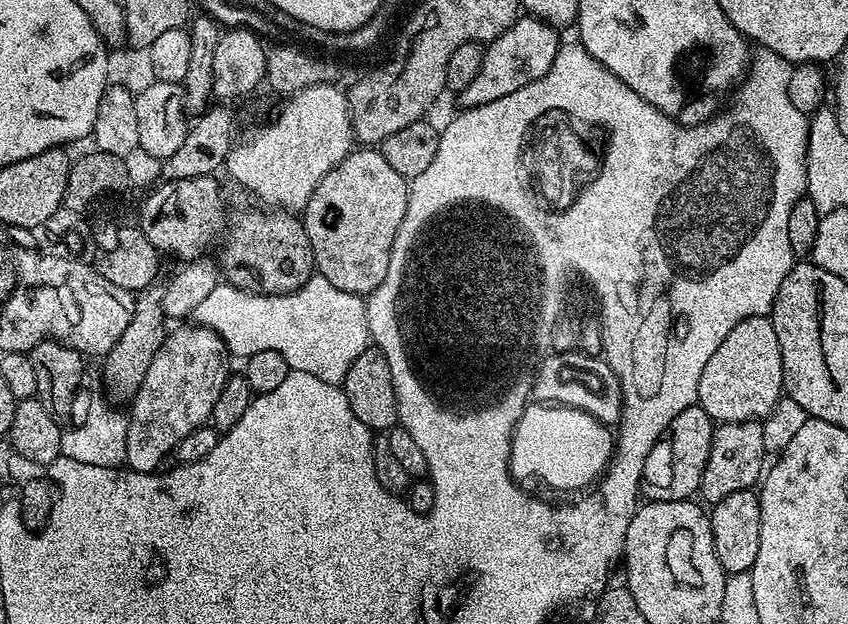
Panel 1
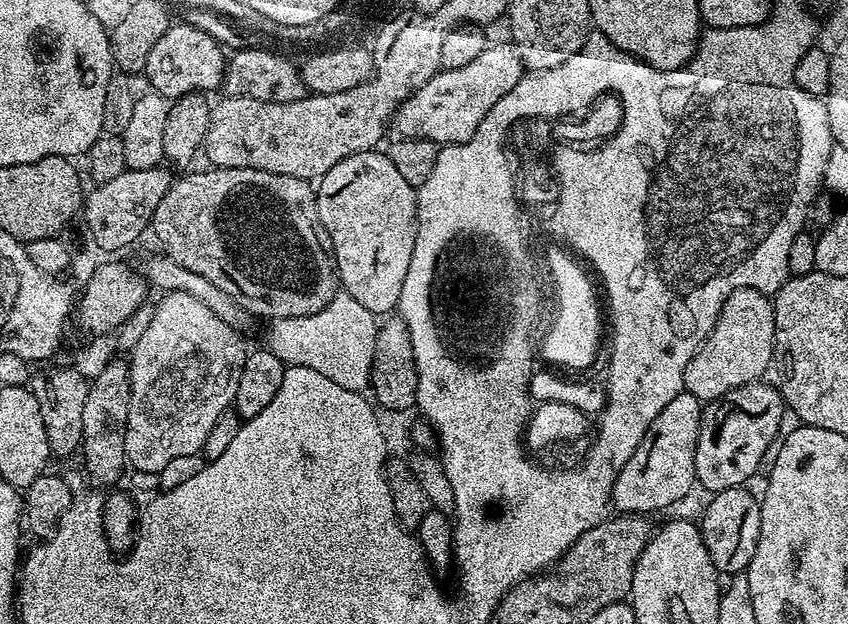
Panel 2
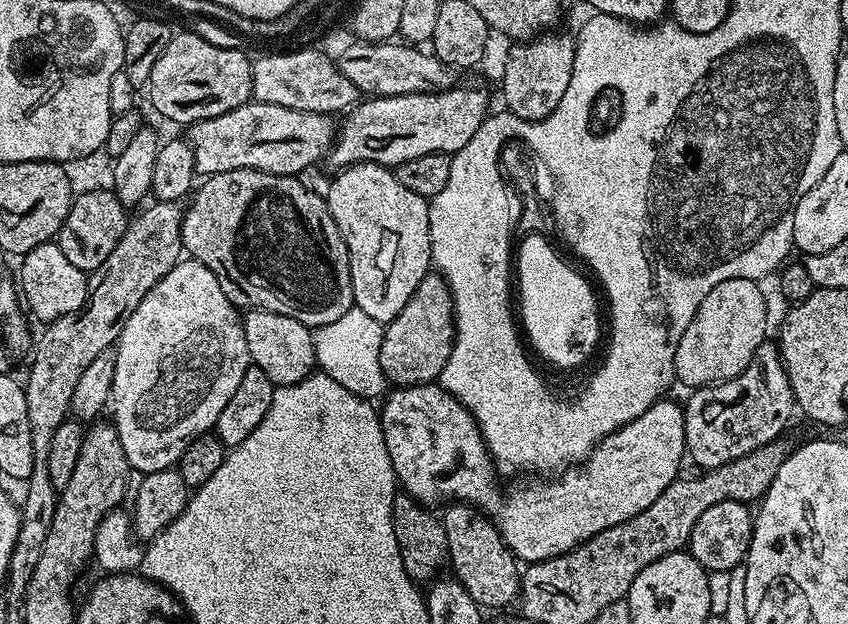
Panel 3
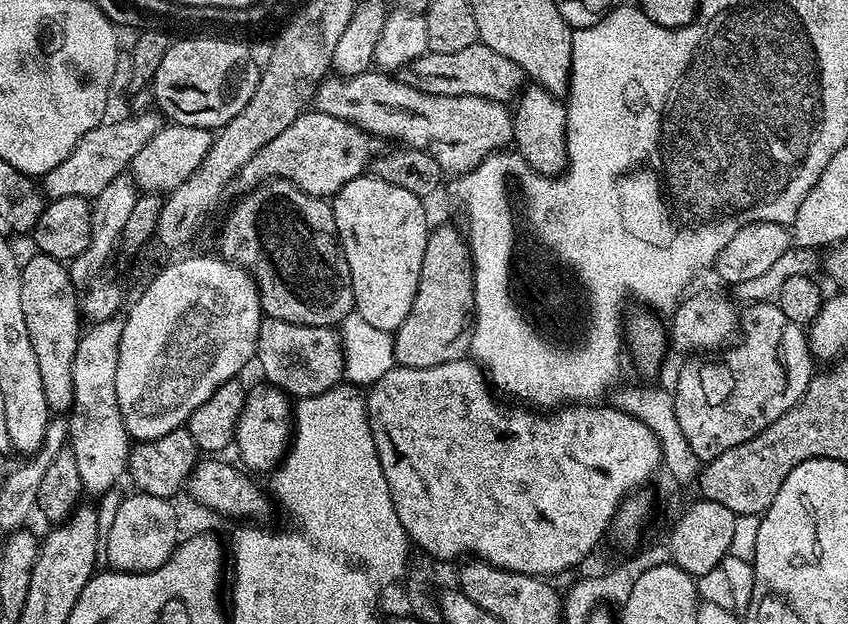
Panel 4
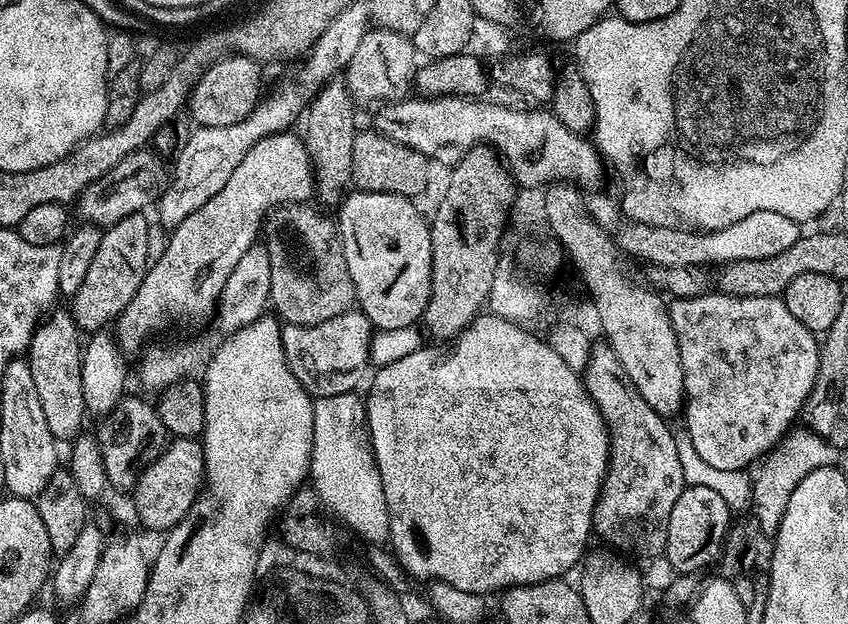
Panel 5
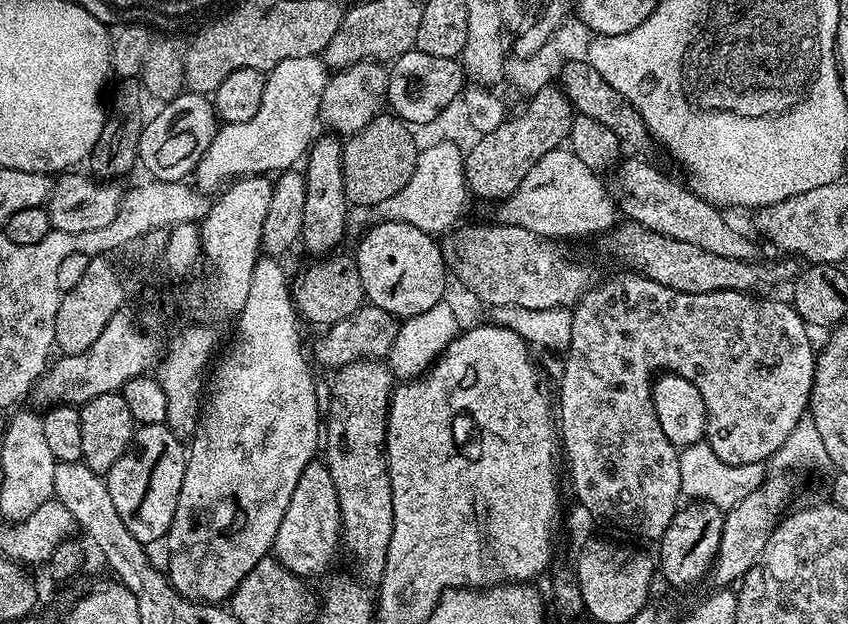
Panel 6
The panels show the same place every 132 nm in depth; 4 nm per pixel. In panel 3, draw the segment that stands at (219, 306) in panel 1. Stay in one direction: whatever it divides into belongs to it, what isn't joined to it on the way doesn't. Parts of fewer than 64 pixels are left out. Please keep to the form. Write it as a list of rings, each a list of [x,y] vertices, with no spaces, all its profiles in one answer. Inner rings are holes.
[[[353,306],[338,322],[330,322],[326,326],[315,329],[316,363],[319,371],[326,373],[338,386],[346,386],[350,394],[363,396],[365,400],[372,402],[383,397],[386,392],[386,381],[380,351],[382,350],[382,338],[384,337],[384,325],[379,324],[370,314],[362,314],[362,310]]]

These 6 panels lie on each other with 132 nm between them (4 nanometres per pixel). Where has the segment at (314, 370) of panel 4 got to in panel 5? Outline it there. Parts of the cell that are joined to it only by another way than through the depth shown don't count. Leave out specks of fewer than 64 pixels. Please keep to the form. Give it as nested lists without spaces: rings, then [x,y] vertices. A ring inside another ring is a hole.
[[[349,310],[338,314],[338,318],[326,318],[326,322],[317,324],[284,324],[280,329],[282,334],[282,350],[284,361],[290,366],[294,378],[313,398],[333,396],[334,394],[346,394],[357,386],[352,375],[369,367],[370,342],[374,335],[372,323],[366,318],[366,314],[359,310]]]

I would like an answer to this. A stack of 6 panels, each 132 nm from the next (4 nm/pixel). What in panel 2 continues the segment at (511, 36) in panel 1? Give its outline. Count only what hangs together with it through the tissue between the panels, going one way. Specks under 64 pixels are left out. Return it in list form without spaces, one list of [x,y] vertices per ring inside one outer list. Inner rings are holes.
[[[493,43],[482,50],[474,62],[458,70],[438,71],[426,86],[414,90],[393,116],[391,131],[396,131],[395,135],[405,140],[433,140],[441,146],[466,142],[474,130],[478,130],[478,122],[490,114],[490,106],[494,106],[498,98],[510,94],[525,74],[524,63],[511,43]]]

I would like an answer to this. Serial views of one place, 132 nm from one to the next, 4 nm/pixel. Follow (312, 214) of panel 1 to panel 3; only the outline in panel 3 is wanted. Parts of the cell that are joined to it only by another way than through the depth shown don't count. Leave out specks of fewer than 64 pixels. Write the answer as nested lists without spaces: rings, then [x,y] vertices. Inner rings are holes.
[[[352,164],[335,175],[326,199],[346,242],[353,305],[379,324],[389,324],[433,267],[429,201],[406,190],[395,171],[382,164]]]

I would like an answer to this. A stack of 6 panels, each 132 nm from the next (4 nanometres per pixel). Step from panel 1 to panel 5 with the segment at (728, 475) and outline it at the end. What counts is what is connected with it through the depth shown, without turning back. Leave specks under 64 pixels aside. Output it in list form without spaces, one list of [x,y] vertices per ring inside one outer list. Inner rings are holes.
[[[710,290],[703,296],[686,296],[676,298],[668,304],[668,318],[674,326],[675,336],[680,344],[680,361],[683,368],[683,386],[685,405],[682,409],[682,421],[684,420],[687,435],[694,445],[702,462],[709,463],[710,466],[717,467],[718,470],[743,471],[748,464],[758,456],[763,457],[769,453],[786,436],[791,429],[794,418],[798,412],[802,412],[810,390],[816,381],[818,374],[818,362],[820,361],[820,344],[817,337],[790,310],[786,310],[786,302],[780,296],[728,296],[719,290]]]

